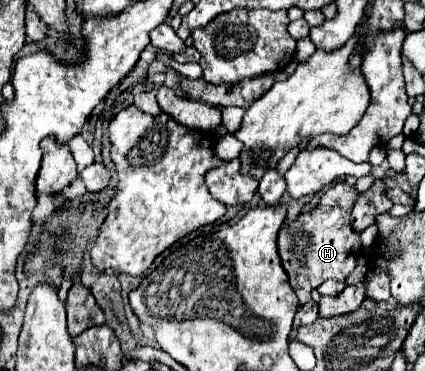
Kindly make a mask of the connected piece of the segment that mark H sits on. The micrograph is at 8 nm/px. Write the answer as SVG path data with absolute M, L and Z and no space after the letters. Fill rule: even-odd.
M336 183L322 195L314 211L298 215L294 223L288 223L280 229L278 245L282 265L292 289L298 295L300 305L310 301L312 289L320 283L328 279L344 281L354 271L356 259L360 257L360 233L350 227L350 211L356 199L358 191L354 189L354 185Z

